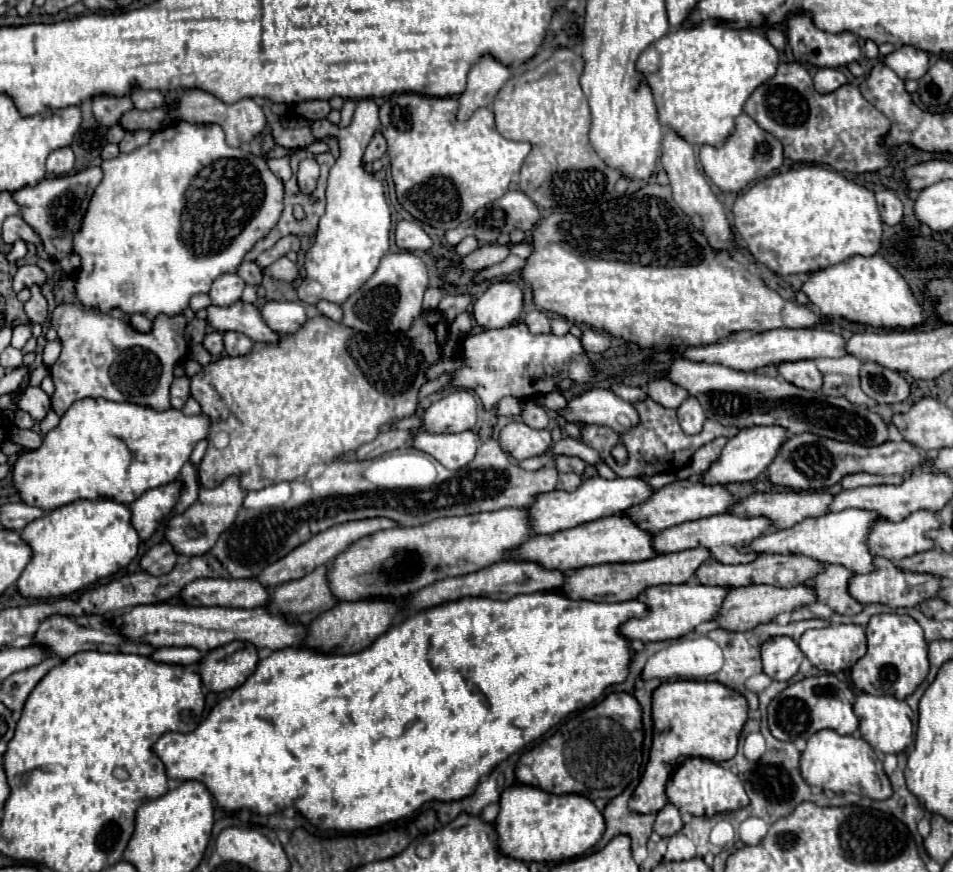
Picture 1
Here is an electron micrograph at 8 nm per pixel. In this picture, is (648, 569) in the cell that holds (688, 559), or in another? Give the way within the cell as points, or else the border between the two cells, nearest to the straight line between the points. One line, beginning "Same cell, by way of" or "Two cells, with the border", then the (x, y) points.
Same cell, by way of (668, 565)

